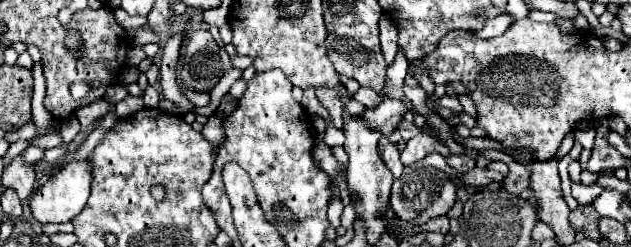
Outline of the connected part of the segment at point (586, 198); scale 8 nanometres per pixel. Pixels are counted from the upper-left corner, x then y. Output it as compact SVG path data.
M572 181L572 197L582 205L582 203L592 203L604 189L600 185L592 185L592 187L584 187L580 183Z

